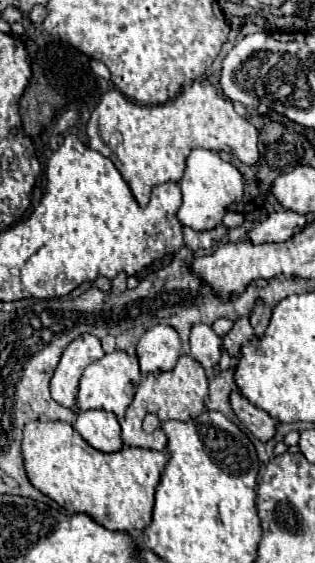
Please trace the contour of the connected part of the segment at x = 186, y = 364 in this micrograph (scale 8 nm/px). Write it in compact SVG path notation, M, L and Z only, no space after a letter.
M181 355L175 369L167 371L167 373L159 373L159 375L145 375L137 387L135 399L129 405L123 421L121 421L121 437L123 445L133 445L133 447L141 447L141 449L153 449L153 451L163 451L167 445L165 433L163 431L155 431L155 433L145 433L141 423L143 417L147 413L157 413L161 419L177 419L177 421L191 421L197 415L201 415L205 411L205 405L209 401L209 381L205 375L205 369L187 355Z

